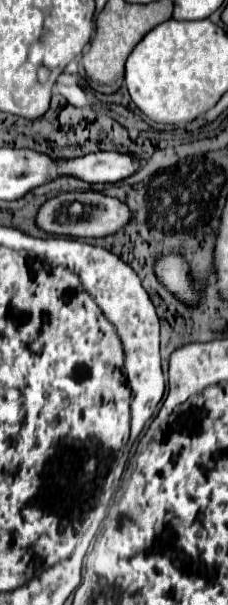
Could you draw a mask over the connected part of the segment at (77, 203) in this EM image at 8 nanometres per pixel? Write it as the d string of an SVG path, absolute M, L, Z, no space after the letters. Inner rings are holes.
M73 191L73 193L59 193L57 197L49 199L37 215L37 225L47 233L55 235L69 235L69 237L107 237L123 229L127 223L133 221L133 211L127 203L103 195L99 191Z

